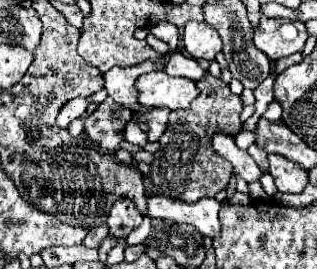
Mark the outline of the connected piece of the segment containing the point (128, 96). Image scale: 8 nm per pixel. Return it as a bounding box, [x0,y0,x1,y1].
[103,60,165,112]

